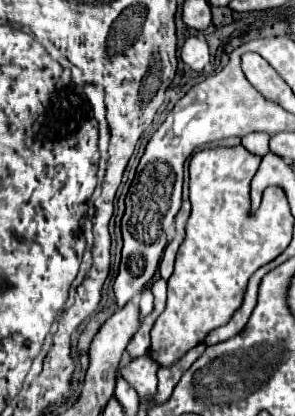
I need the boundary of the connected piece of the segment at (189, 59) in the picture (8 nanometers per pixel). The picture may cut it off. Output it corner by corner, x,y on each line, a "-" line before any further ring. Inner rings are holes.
198,36
186,38
186,42
182,44
182,50
180,50
180,56
182,56
184,64
188,64
196,72
200,72
210,62
208,44
204,38
198,38

